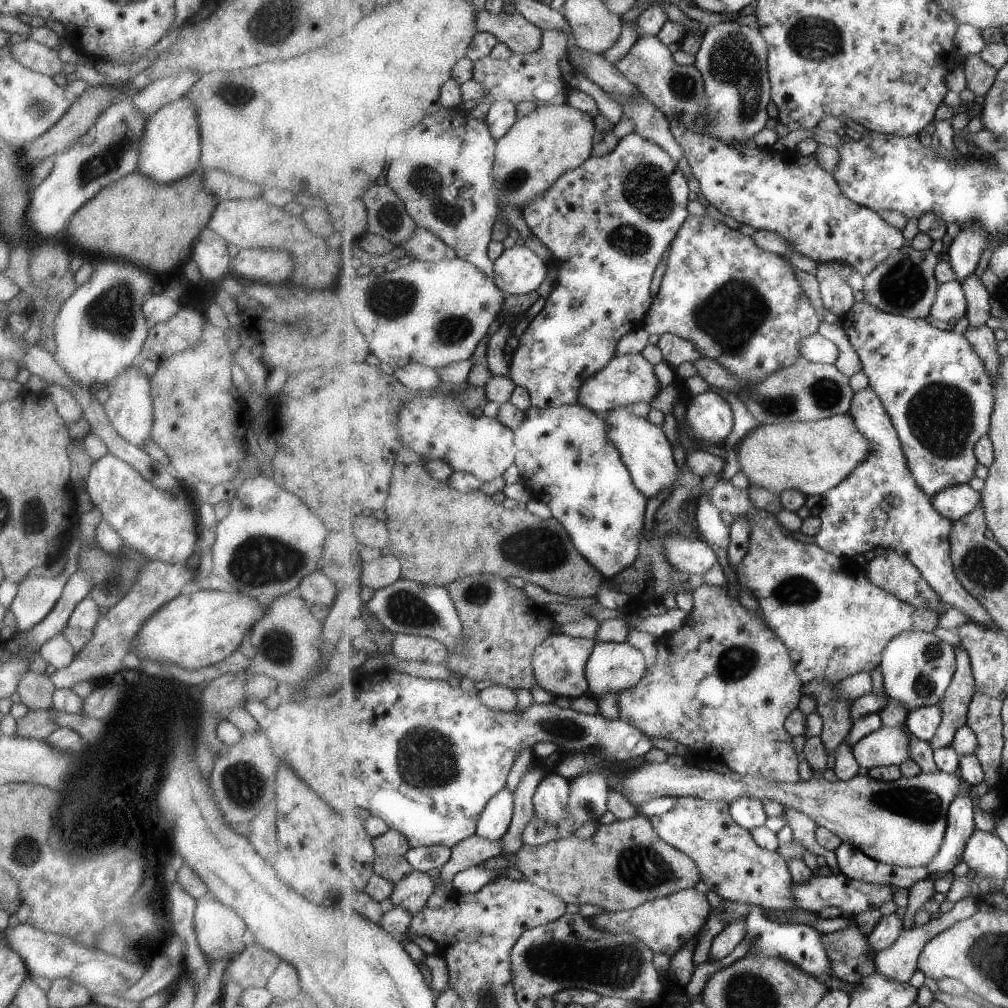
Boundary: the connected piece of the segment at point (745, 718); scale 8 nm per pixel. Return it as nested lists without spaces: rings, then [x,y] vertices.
[[[702,584],[691,594],[693,596],[693,609],[688,614],[685,624],[674,633],[667,634],[664,638],[658,638],[656,642],[656,655],[646,675],[633,687],[620,694],[620,710],[631,726],[637,727],[641,732],[650,736],[653,740],[657,738],[669,738],[686,747],[698,758],[702,752],[715,752],[714,761],[725,763],[735,773],[751,776],[764,776],[769,780],[781,781],[784,783],[798,783],[799,760],[802,755],[795,752],[793,748],[793,737],[786,729],[787,719],[791,713],[800,705],[803,694],[804,682],[798,675],[790,650],[787,645],[776,635],[776,632],[762,618],[749,611],[741,604],[738,597],[731,598],[727,595],[727,586],[716,586]]]

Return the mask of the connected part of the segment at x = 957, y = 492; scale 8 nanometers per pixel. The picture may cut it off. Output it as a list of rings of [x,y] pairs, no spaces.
[[[967,483],[944,488],[933,496],[932,502],[943,516],[954,523],[971,514],[981,504],[982,493]]]

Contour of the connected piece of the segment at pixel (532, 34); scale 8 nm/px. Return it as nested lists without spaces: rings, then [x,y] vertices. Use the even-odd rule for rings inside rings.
[[[479,8],[476,14],[479,31],[489,31],[507,44],[514,53],[531,54],[541,48],[544,30],[529,22],[519,11],[507,14],[505,11],[493,14]]]

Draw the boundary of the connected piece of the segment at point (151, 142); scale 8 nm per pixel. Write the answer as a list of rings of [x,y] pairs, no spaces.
[[[184,96],[162,106],[149,115],[138,146],[137,172],[152,181],[169,184],[202,171],[199,162],[200,138],[196,112]]]

